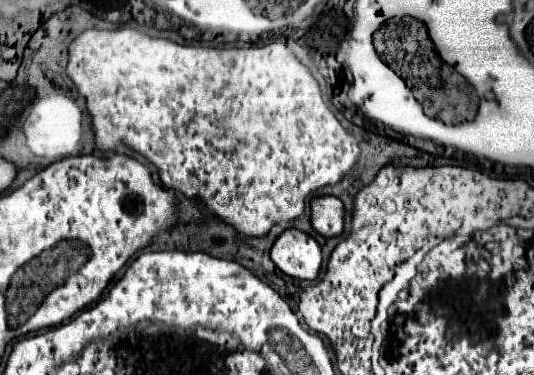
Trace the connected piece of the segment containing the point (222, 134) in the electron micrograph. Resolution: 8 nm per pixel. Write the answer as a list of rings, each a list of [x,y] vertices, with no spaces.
[[[89,29],[83,31],[71,45],[69,45],[69,65],[67,73],[77,85],[79,93],[87,99],[87,109],[93,117],[93,129],[97,137],[97,145],[101,151],[115,149],[119,143],[125,143],[145,155],[161,175],[161,181],[169,189],[177,189],[187,197],[197,197],[205,201],[207,211],[221,217],[225,223],[233,225],[239,233],[249,237],[261,237],[269,233],[269,229],[277,223],[287,223],[299,217],[305,209],[305,199],[319,187],[337,183],[349,169],[353,169],[355,161],[359,159],[359,145],[357,139],[351,137],[341,123],[335,119],[331,109],[325,105],[321,97],[319,83],[313,79],[309,69],[289,51],[289,47],[281,41],[273,41],[263,47],[249,47],[249,49],[205,49],[193,45],[179,45],[169,39],[149,37],[135,29],[117,29],[117,31],[99,31]]]

